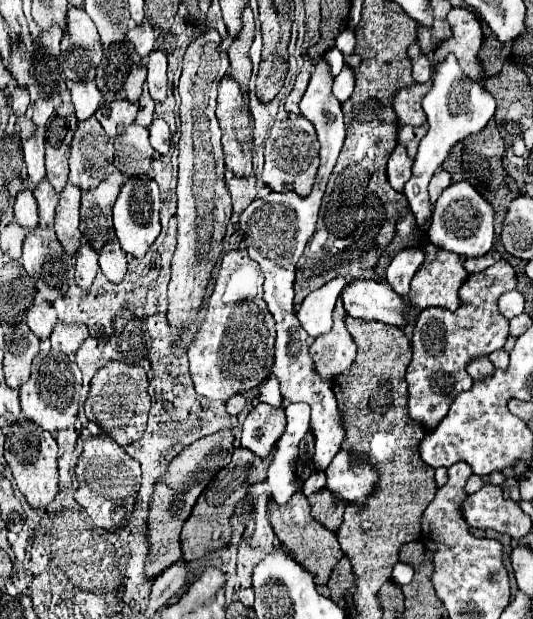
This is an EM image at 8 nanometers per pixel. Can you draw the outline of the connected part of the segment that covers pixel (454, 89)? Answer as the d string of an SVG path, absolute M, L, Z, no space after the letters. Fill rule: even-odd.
M446 57L446 61L442 61L436 67L432 83L434 83L432 91L422 101L422 109L428 117L430 127L428 127L426 137L418 145L418 153L416 153L416 159L414 159L414 165L412 165L412 177L404 185L404 195L408 197L410 211L414 213L414 217L418 219L422 229L428 229L430 223L432 223L432 209L428 207L428 189L426 189L432 175L448 159L454 143L460 143L462 139L482 131L482 127L486 127L486 123L492 119L494 109L496 109L494 97L480 83L470 81L460 71L458 61L454 57Z

